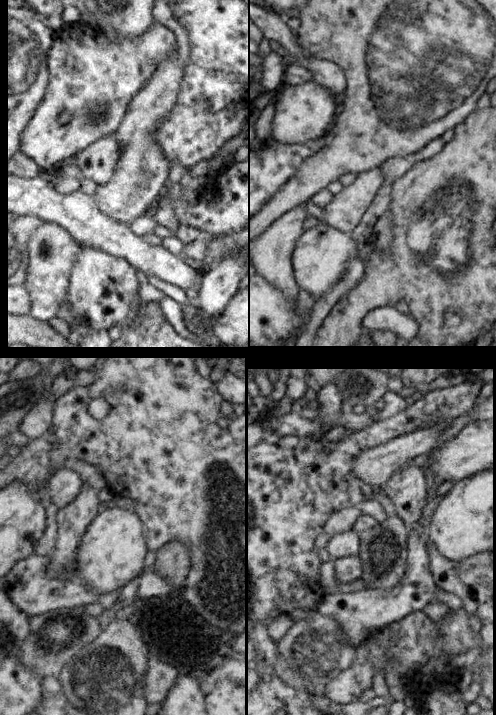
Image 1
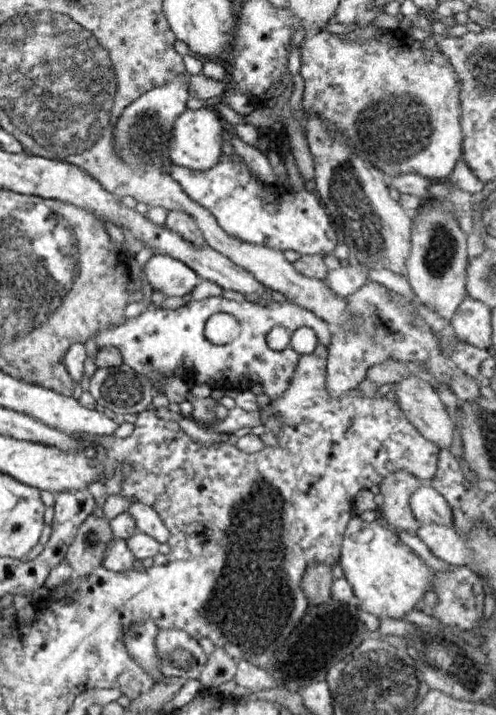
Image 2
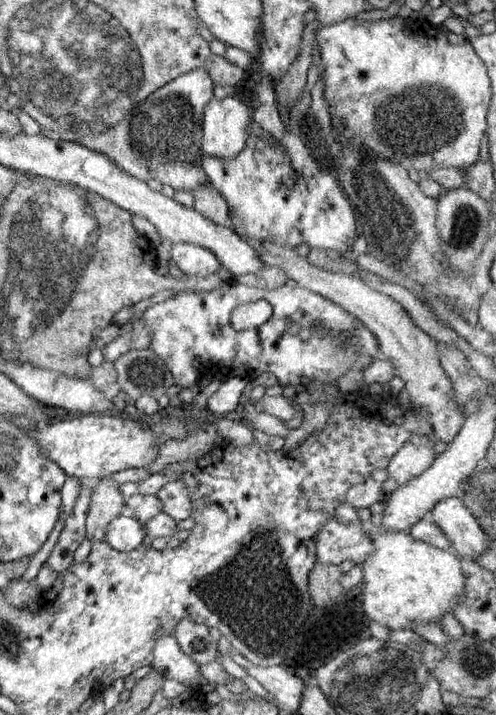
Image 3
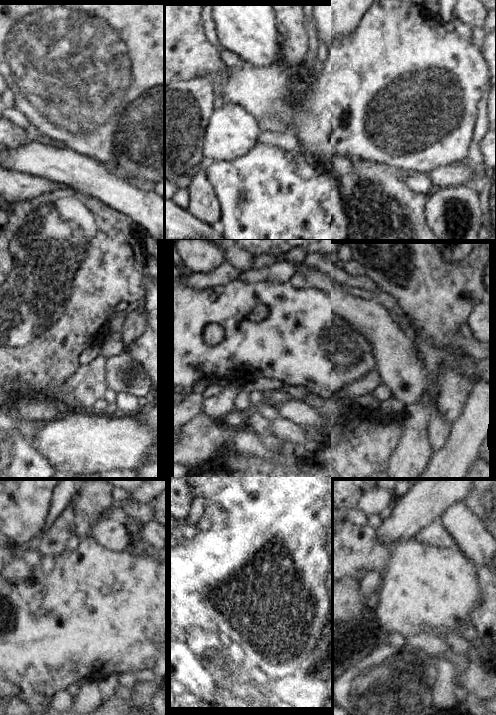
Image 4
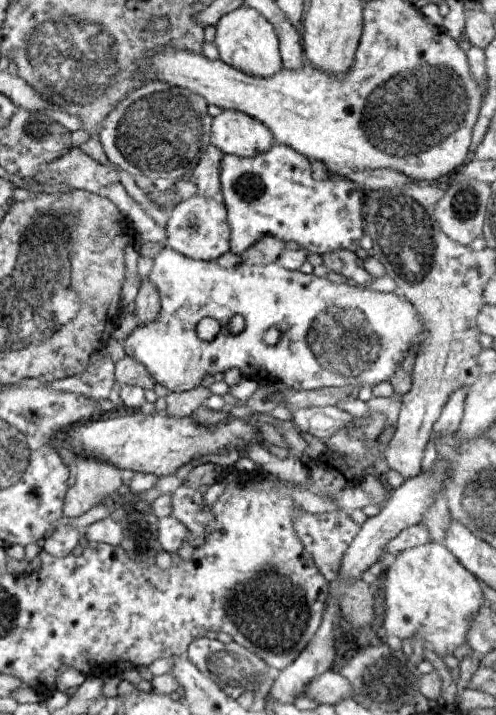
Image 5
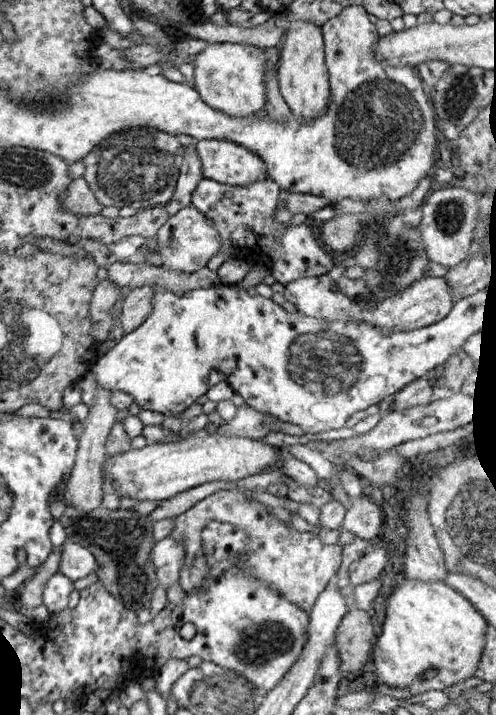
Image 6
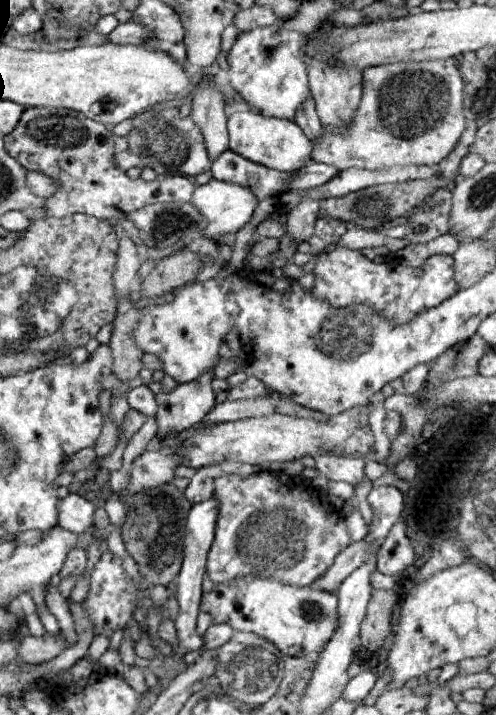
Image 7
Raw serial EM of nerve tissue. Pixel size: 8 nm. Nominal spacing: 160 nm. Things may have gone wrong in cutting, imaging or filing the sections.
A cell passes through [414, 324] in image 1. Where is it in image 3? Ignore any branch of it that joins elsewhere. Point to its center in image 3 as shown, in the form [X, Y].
[193, 332]

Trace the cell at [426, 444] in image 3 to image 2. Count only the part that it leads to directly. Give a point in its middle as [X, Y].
[397, 487]

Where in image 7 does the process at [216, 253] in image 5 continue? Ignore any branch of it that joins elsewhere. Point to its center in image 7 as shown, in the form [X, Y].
[227, 207]

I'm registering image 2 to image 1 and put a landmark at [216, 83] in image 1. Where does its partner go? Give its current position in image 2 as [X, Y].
[265, 105]

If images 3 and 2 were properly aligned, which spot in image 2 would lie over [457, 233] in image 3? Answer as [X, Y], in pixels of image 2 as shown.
[434, 243]

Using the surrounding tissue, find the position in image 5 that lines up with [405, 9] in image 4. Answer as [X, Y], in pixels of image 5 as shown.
[408, 14]

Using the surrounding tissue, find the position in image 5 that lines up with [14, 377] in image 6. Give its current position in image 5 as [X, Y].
[38, 334]

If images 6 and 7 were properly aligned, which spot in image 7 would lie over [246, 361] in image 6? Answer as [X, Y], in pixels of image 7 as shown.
[267, 339]

